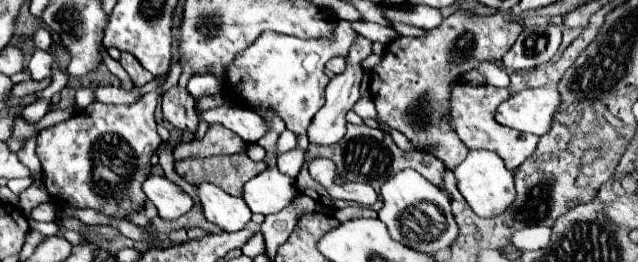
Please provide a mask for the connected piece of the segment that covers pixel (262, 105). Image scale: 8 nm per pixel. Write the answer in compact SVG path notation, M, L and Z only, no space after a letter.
M338 21L332 43L326 39L298 39L276 31L264 31L242 55L236 55L234 63L230 63L228 89L236 99L246 101L248 109L256 113L270 109L284 121L286 129L304 135L312 117L324 103L324 89L330 81L324 73L324 65L336 53L348 53L354 39L356 31L352 31L348 21Z

